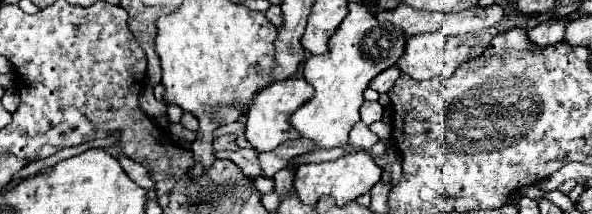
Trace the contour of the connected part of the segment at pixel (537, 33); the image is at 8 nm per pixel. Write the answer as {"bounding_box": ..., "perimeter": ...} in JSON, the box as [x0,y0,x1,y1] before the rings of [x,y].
{"bounding_box":[526,18,568,46],"perimeter":[[[550,18],[546,22],[540,22],[536,28],[526,30],[526,34],[528,34],[528,40],[532,40],[536,46],[552,46],[564,38],[566,24],[568,20]]]}

